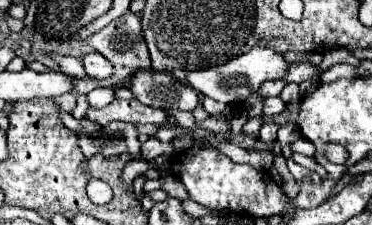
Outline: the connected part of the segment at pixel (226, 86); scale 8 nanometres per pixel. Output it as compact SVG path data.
M254 46L252 50L228 60L226 64L210 66L204 70L190 70L190 72L186 72L186 80L200 94L210 96L222 104L232 104L232 102L244 102L248 98L248 94L256 92L264 80L282 78L286 74L286 70L288 70L288 62L284 62L284 58L280 54L276 54L270 48Z

